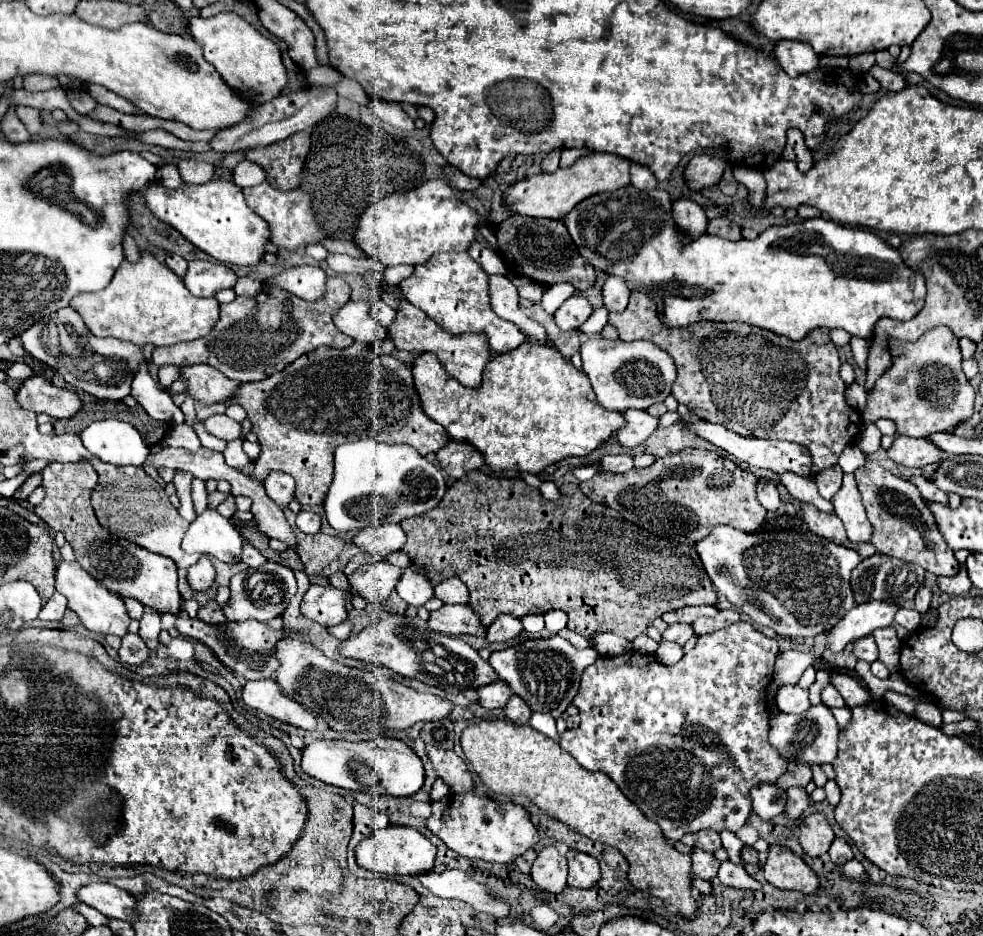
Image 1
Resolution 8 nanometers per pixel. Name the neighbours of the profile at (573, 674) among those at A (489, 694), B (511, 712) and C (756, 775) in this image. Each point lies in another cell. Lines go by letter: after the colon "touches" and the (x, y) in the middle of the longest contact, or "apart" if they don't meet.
A: touches (507, 684)
B: touches (524, 701)
C: touches (580, 678)

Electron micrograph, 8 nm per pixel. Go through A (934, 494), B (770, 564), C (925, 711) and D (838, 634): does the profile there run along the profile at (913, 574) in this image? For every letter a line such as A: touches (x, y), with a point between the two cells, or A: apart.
A: apart
B: touches (850, 576)
C: apart
D: touches (881, 600)

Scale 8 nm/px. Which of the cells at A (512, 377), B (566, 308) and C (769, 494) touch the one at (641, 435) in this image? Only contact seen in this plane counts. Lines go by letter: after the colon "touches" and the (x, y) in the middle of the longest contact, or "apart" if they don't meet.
A: touches (622, 426)
B: apart
C: apart

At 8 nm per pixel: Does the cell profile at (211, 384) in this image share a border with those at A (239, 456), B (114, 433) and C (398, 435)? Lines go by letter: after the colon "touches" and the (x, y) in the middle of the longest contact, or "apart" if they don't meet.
A: apart
B: apart
C: touches (235, 392)

